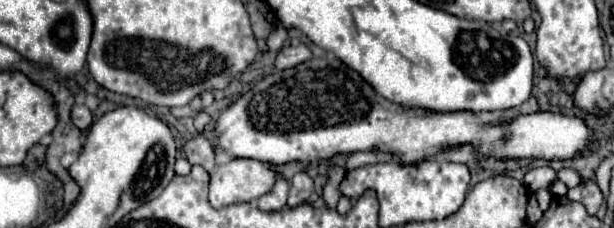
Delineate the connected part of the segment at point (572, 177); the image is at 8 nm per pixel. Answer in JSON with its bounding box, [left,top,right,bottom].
[557,167,581,187]

